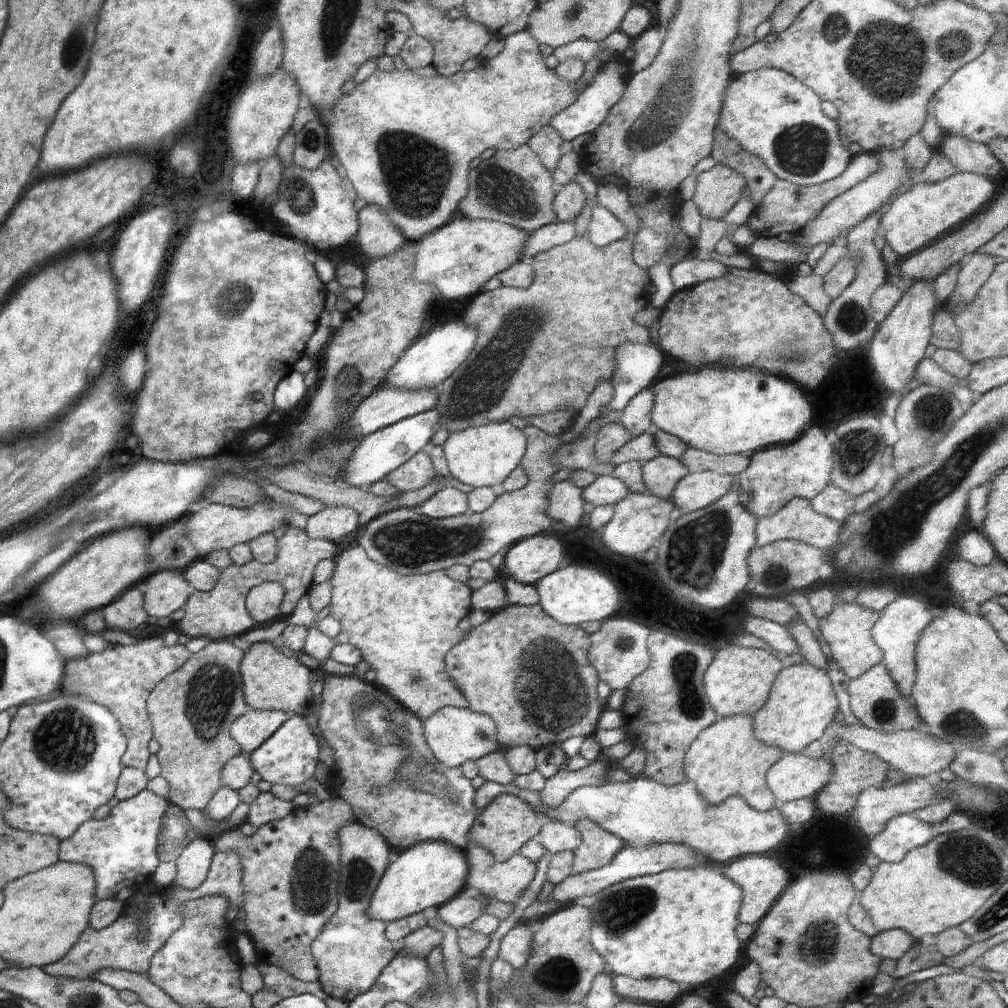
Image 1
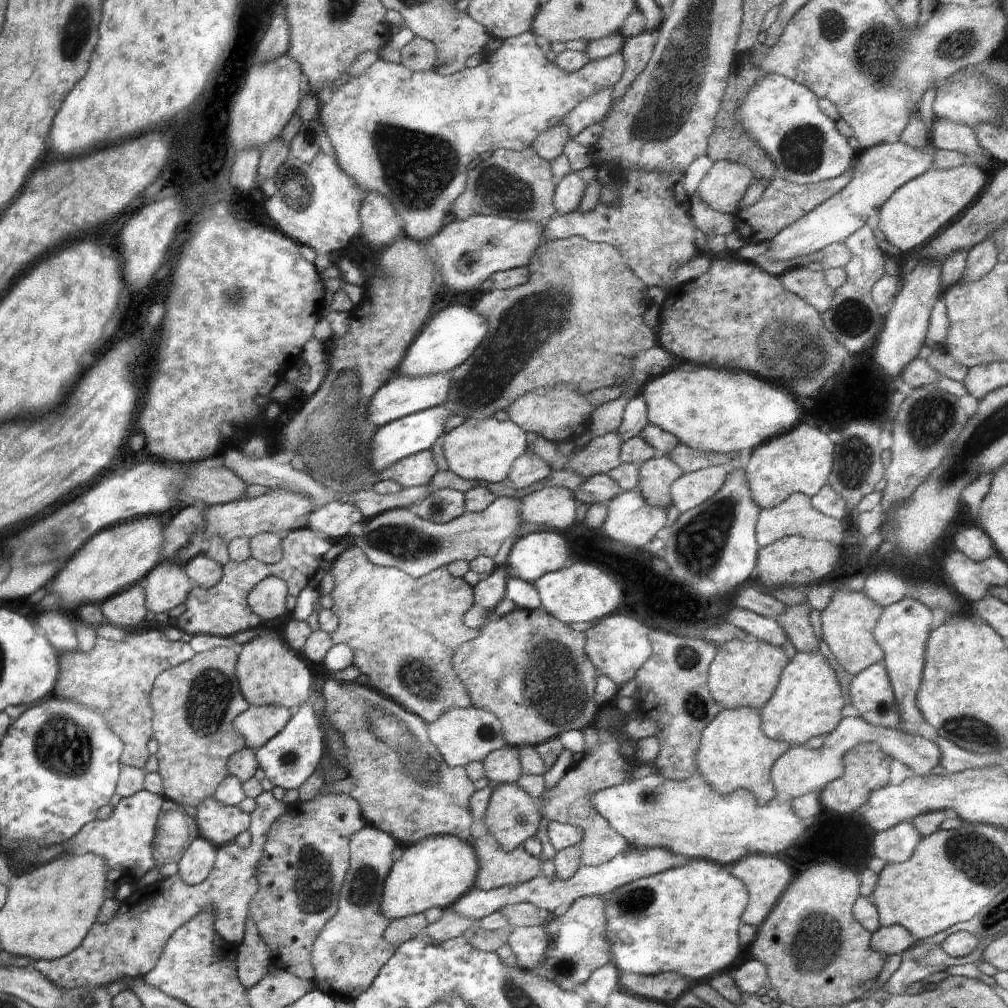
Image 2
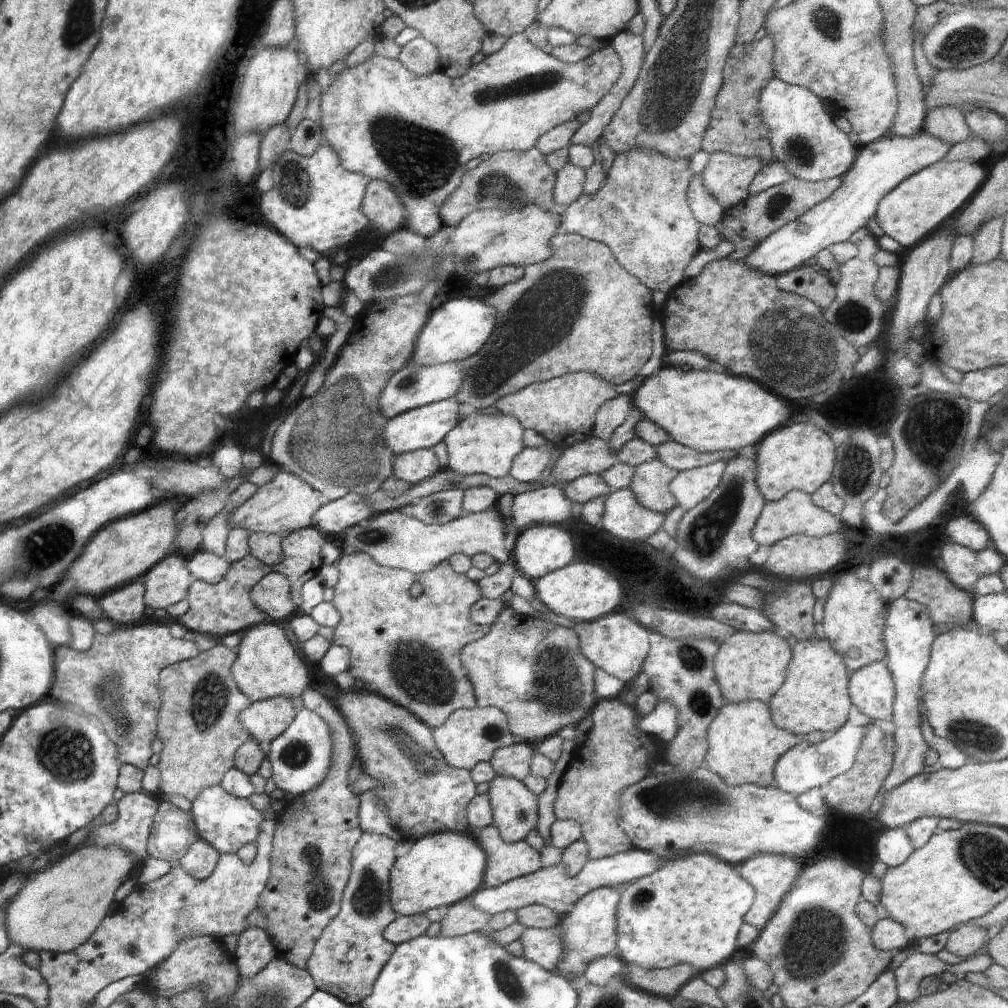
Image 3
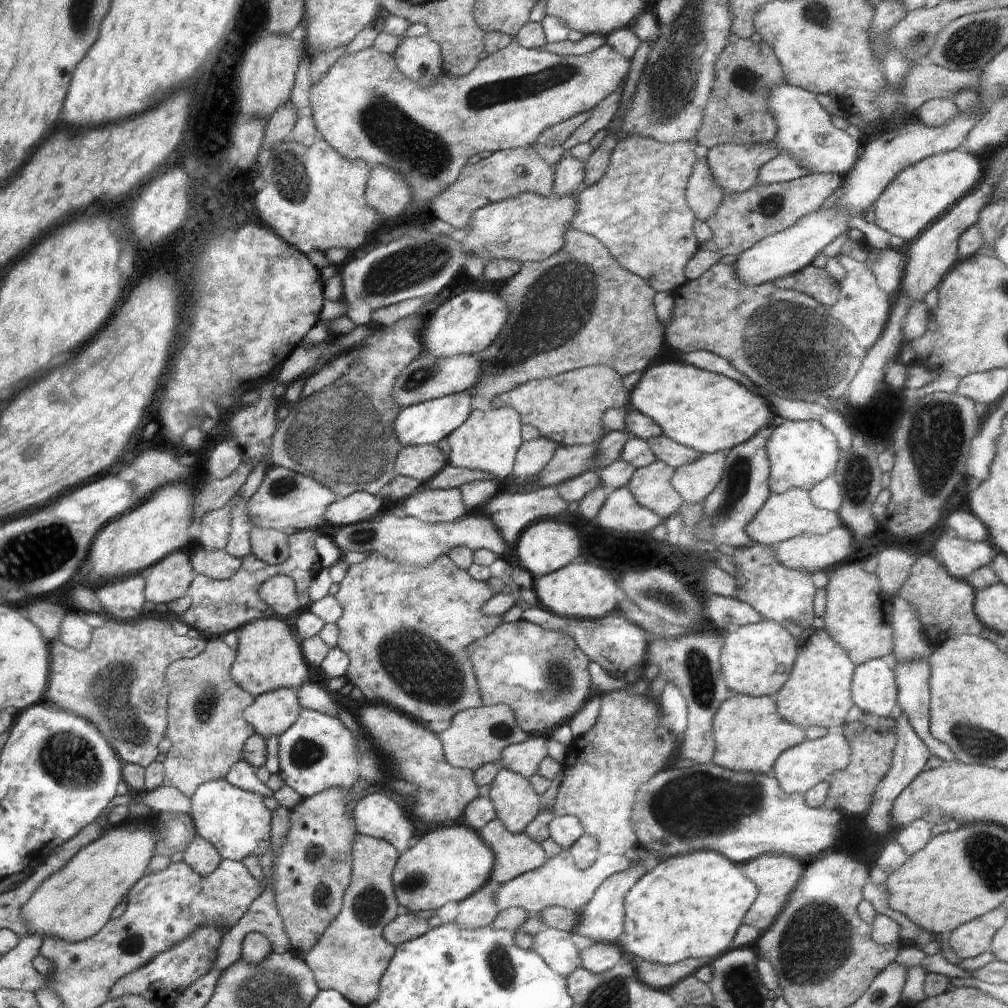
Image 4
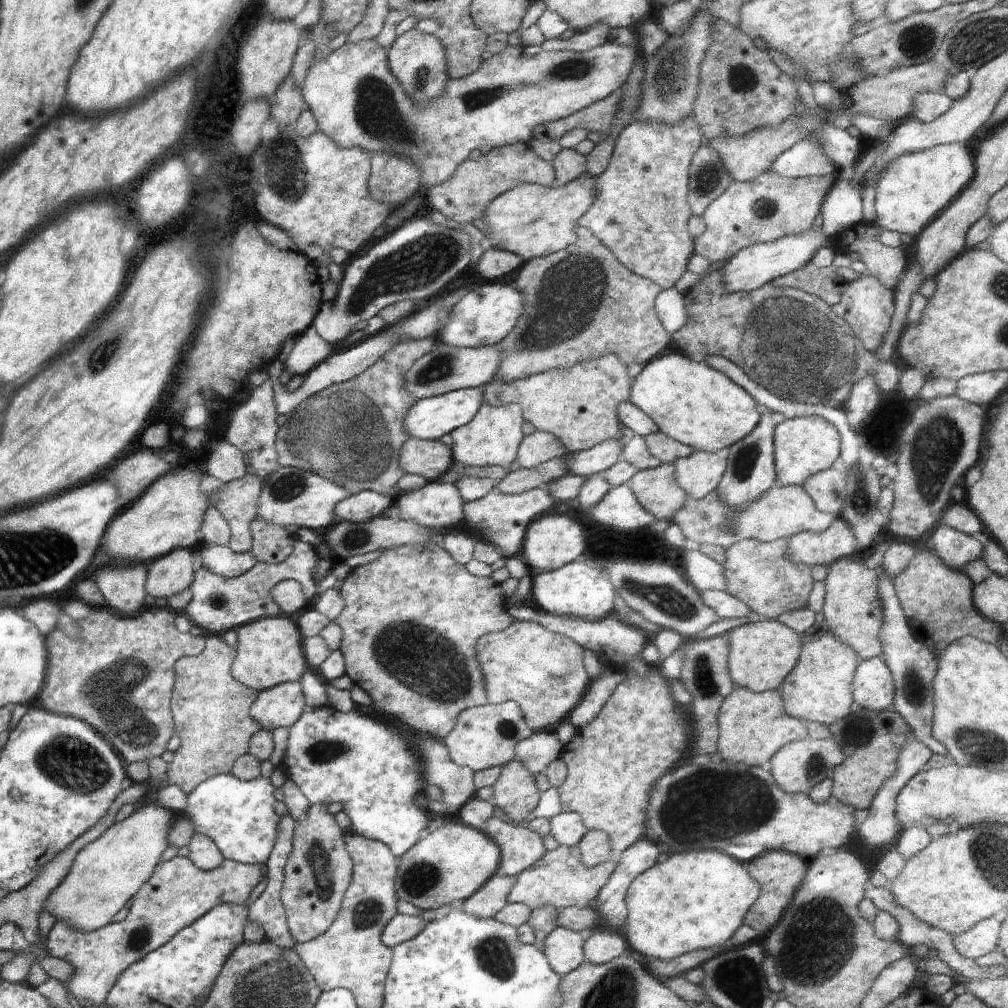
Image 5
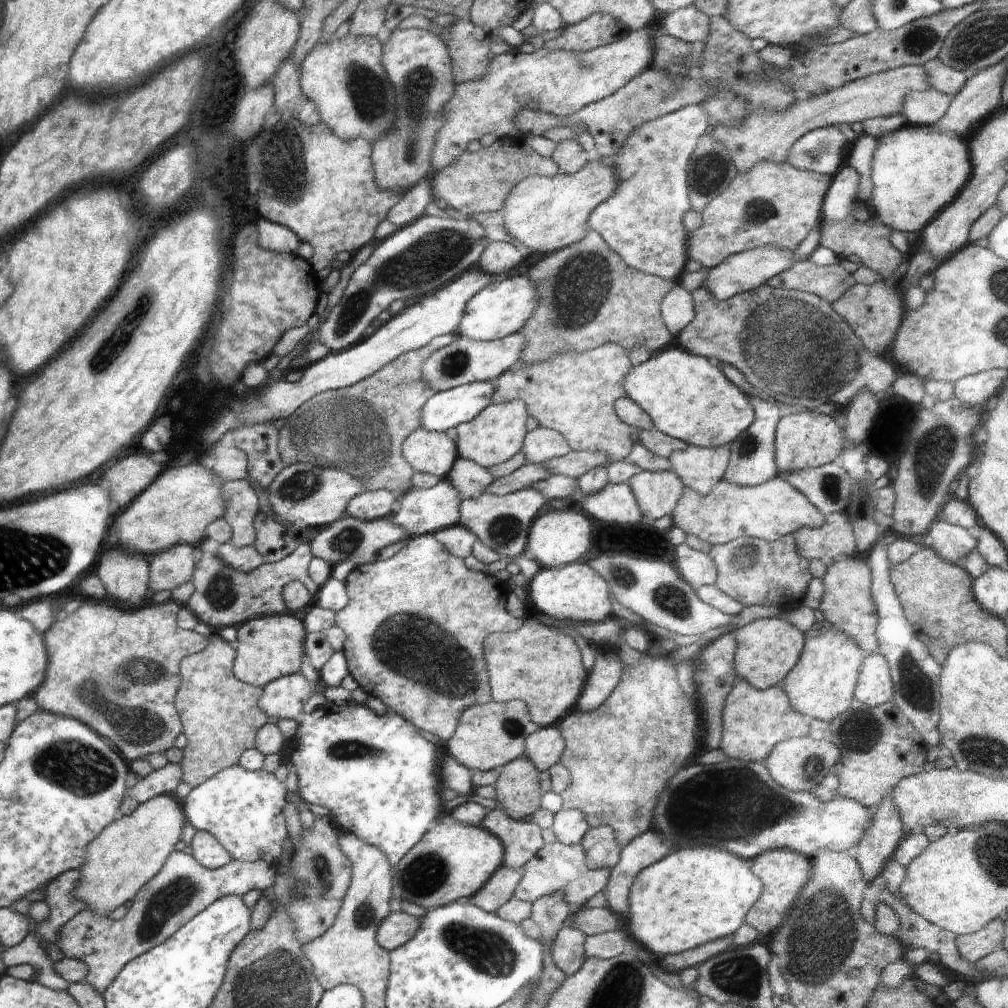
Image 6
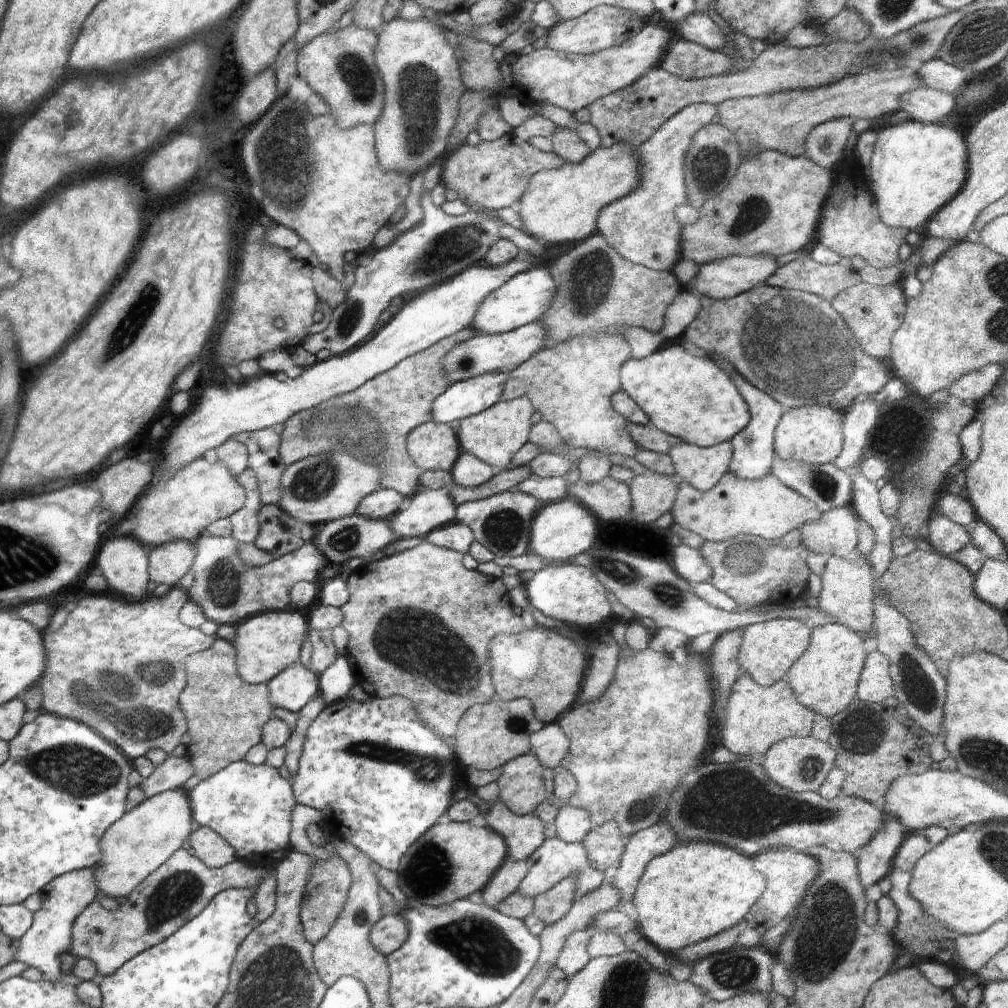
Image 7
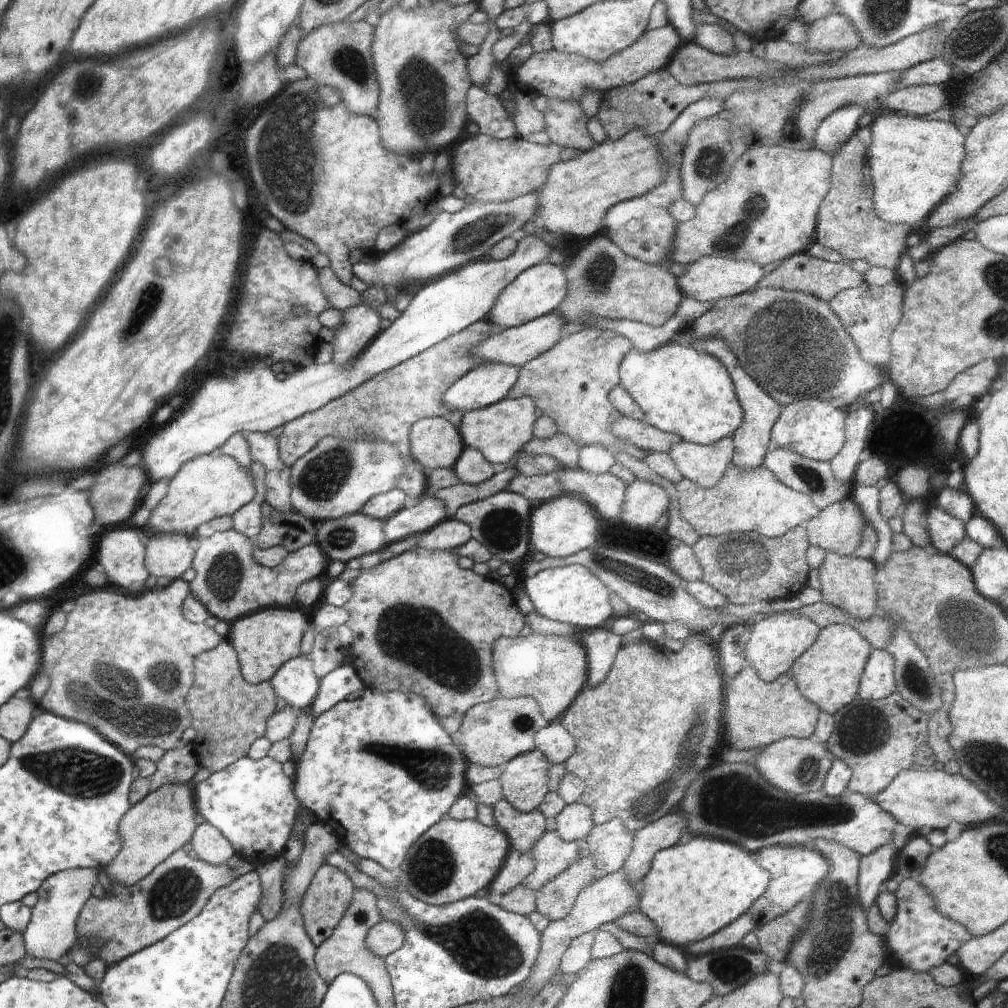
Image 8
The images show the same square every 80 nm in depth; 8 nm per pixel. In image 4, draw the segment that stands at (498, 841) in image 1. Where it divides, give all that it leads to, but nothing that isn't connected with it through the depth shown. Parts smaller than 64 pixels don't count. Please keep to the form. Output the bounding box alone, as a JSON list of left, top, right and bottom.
[489,767,541,833]

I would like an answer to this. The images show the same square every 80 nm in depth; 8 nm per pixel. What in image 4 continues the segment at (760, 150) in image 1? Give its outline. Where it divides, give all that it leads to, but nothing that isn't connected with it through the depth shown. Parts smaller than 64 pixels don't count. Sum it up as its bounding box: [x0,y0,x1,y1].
[769,83,860,177]

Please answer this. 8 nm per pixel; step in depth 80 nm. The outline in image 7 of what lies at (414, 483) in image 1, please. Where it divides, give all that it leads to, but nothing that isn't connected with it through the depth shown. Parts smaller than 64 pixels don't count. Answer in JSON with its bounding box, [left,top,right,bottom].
[407,421,458,471]

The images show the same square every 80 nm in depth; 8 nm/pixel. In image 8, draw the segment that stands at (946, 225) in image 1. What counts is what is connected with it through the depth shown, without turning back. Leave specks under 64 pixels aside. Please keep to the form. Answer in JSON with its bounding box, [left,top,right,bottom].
[867,111,965,230]

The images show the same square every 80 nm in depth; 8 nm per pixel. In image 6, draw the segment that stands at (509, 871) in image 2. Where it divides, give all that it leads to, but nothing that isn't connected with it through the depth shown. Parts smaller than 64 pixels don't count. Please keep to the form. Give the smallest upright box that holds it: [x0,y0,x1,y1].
[480,806,548,868]

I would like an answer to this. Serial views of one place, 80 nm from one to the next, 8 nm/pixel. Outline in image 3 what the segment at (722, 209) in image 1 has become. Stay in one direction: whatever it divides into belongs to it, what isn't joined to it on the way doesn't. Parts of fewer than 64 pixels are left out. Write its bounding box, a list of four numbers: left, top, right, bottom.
[701,151,764,210]

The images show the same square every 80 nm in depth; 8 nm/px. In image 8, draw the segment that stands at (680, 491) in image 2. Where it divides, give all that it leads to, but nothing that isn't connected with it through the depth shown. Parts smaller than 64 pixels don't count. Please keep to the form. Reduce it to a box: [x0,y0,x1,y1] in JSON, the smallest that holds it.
[669,436,735,488]

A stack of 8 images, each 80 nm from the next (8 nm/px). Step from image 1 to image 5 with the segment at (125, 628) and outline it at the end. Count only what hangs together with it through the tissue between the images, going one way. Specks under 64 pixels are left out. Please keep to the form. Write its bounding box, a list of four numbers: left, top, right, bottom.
[98,565,146,615]

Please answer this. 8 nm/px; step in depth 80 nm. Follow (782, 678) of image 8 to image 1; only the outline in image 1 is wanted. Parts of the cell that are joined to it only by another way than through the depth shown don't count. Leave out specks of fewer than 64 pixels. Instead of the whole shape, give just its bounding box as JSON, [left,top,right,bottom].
[683,715,784,812]

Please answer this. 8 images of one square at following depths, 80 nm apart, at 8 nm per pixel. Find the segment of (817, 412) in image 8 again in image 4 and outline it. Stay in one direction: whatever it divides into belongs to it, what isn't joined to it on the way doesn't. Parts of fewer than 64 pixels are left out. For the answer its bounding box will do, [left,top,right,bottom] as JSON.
[767,420,841,493]

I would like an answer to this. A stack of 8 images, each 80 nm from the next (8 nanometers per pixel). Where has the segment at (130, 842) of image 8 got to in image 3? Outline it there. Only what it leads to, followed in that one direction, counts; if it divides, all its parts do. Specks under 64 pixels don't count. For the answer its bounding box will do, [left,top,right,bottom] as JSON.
[5,843,140,952]

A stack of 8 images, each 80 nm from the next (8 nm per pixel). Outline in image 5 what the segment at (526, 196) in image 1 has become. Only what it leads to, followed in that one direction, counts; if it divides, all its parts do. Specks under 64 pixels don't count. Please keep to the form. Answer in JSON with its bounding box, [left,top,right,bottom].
[425,142,556,224]

